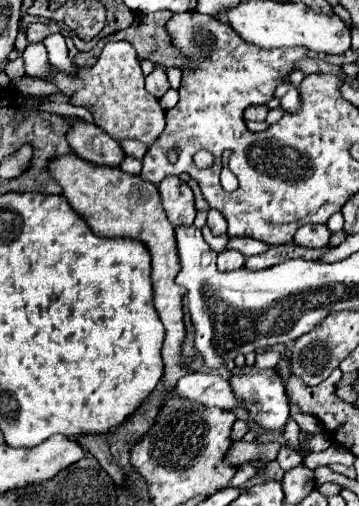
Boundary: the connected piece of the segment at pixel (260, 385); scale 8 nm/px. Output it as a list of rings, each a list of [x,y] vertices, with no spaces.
[[[234,368],[230,378],[232,390],[236,396],[240,396],[240,402],[244,404],[244,410],[252,418],[252,422],[264,430],[284,430],[286,422],[290,420],[290,404],[284,392],[284,382],[272,372],[272,370],[254,370],[250,368]]]

